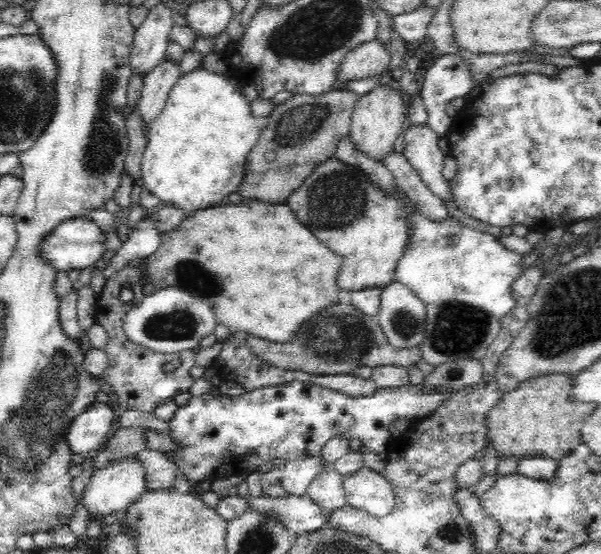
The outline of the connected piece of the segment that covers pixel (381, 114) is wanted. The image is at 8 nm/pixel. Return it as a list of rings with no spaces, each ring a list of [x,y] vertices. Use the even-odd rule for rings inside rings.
[[[376,85],[371,91],[360,95],[352,111],[350,119],[350,130],[348,137],[352,139],[355,146],[368,155],[371,159],[381,162],[383,155],[393,150],[393,145],[403,129],[405,123],[405,107],[401,95],[391,89],[391,87],[381,87]]]

